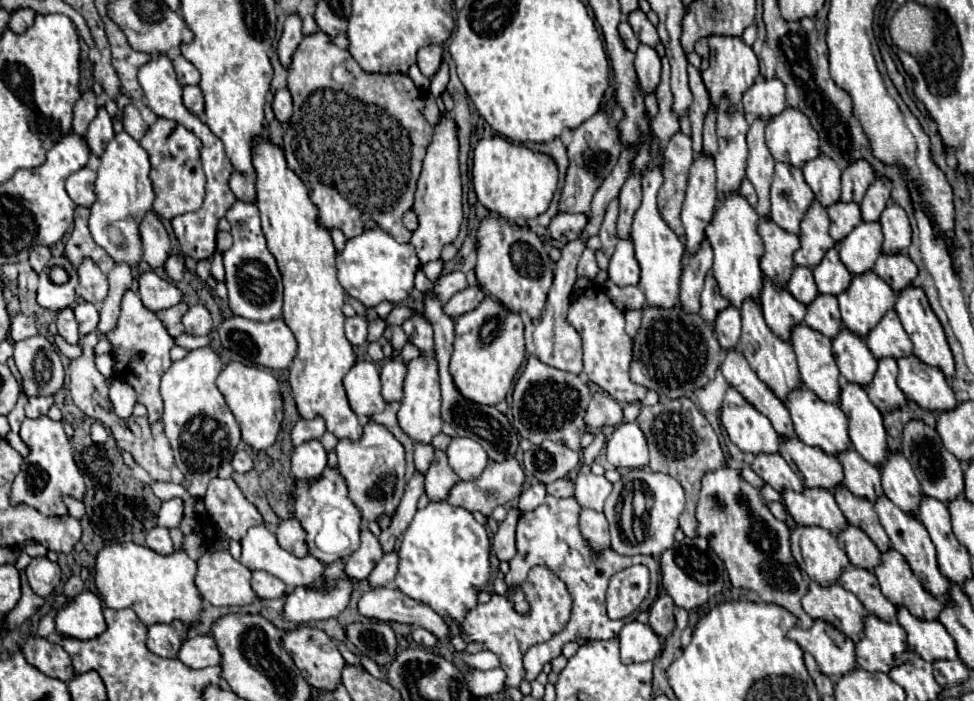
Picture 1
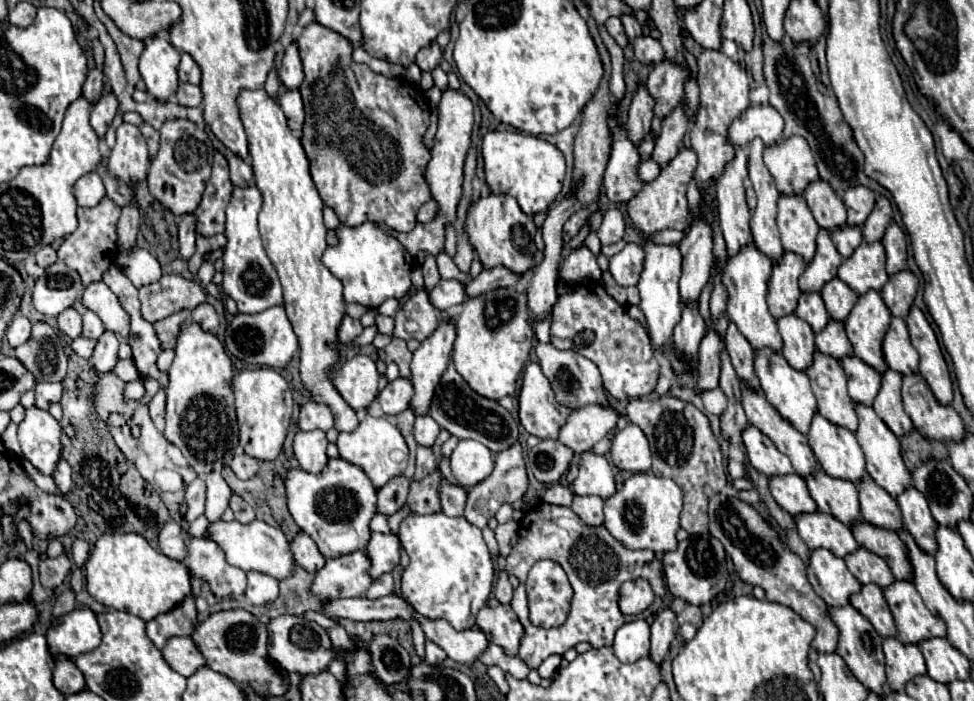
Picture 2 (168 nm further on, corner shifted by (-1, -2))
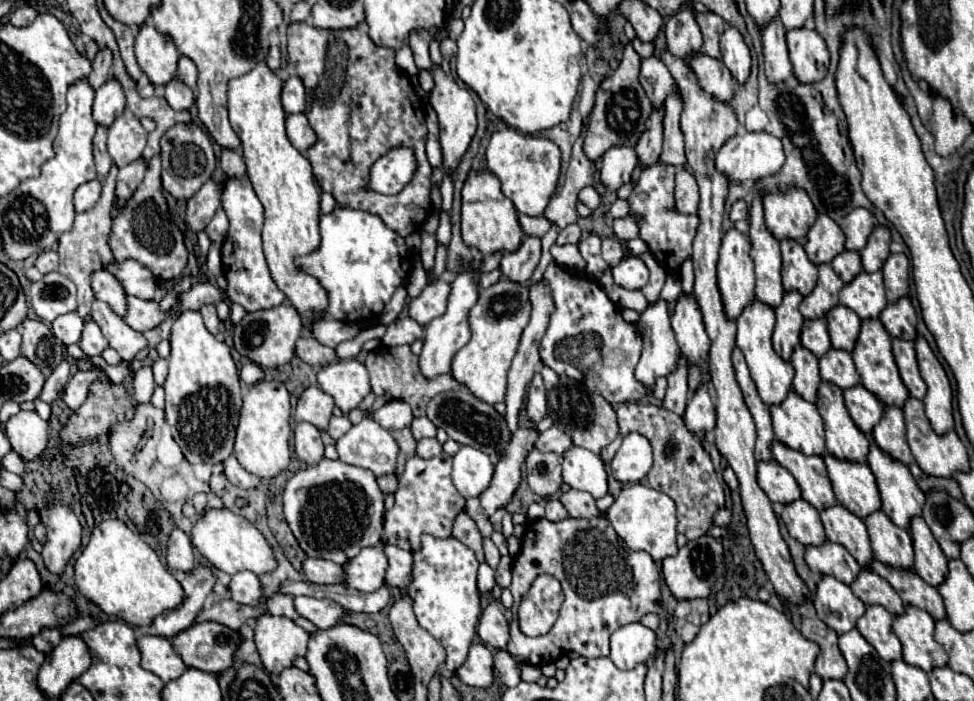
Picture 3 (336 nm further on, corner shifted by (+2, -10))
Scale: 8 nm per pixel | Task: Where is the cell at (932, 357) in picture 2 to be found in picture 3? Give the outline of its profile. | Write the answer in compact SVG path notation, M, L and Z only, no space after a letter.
M918 336L916 338L916 354L922 378L926 380L928 394L924 398L926 416L934 428L934 432L950 432L954 430L954 416L952 416L952 388L950 380L944 372L944 366L930 350L928 342Z

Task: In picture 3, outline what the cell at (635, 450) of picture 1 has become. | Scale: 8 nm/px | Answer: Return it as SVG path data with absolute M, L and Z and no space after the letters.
M628 434L610 462L612 476L622 484L636 484L648 474L650 468L652 468L650 442L640 434Z

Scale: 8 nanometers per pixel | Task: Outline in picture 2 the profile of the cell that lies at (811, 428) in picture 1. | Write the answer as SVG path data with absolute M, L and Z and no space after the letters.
M815 412L811 428L807 432L809 446L819 462L819 466L835 478L857 482L865 472L863 450L851 430L837 426Z

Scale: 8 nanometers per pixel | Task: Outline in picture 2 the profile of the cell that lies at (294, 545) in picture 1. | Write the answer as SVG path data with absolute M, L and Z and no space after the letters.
M299 532L295 536L295 540L291 542L291 552L295 556L295 562L305 568L307 572L317 572L323 564L325 564L325 558L319 554L317 550L317 544L313 542L313 538L305 532Z

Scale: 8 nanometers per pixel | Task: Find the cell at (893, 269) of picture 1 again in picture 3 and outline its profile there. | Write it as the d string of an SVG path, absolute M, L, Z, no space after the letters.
M900 298L896 304L888 304L880 314L880 322L892 338L910 342L916 340L916 312L908 298Z

